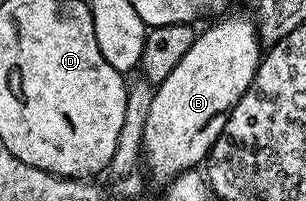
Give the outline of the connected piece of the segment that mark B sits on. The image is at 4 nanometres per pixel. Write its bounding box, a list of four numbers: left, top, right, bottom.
[142,17,262,184]

